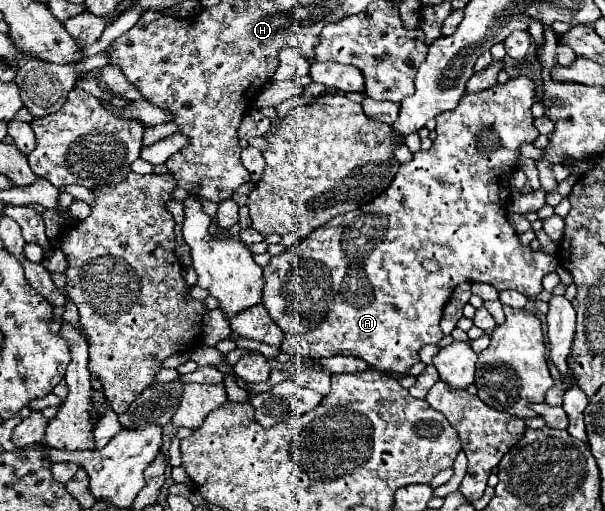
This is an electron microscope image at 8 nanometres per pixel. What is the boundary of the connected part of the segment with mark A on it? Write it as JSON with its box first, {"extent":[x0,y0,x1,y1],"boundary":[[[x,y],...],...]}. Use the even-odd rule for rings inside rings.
{"extent":[263,76,559,374],"boundary":[[[519,76],[519,78],[509,80],[505,84],[497,84],[497,86],[489,88],[489,92],[463,96],[459,106],[453,112],[443,112],[441,116],[435,118],[437,120],[437,138],[433,140],[431,150],[427,150],[427,152],[419,150],[413,154],[411,162],[401,164],[397,176],[393,178],[393,182],[389,184],[389,188],[381,196],[373,198],[369,204],[363,204],[361,208],[357,208],[353,212],[347,212],[347,214],[333,218],[329,224],[323,224],[321,228],[313,230],[307,238],[303,238],[301,242],[297,242],[291,248],[287,248],[283,254],[271,258],[271,262],[263,268],[263,280],[265,280],[263,306],[267,308],[273,322],[279,324],[279,328],[285,334],[283,344],[281,344],[281,352],[293,354],[293,356],[303,356],[303,358],[325,358],[325,356],[333,356],[333,354],[357,356],[357,358],[363,358],[375,370],[393,370],[399,374],[407,374],[409,368],[419,360],[417,352],[421,350],[421,346],[437,344],[443,338],[441,328],[439,328],[439,320],[441,320],[443,308],[449,302],[457,284],[483,282],[483,284],[491,284],[495,290],[513,288],[513,290],[525,294],[527,298],[535,298],[537,294],[543,292],[541,282],[549,272],[557,270],[557,266],[559,266],[557,258],[551,254],[545,254],[541,250],[533,250],[531,246],[523,246],[519,242],[519,234],[507,222],[507,200],[511,194],[509,178],[517,170],[515,158],[519,156],[519,146],[523,142],[533,142],[539,136],[537,128],[533,126],[533,116],[531,116],[533,98],[535,98],[535,86],[525,76]],[[321,312],[325,314],[323,320],[315,322],[315,316],[319,316]]]}

